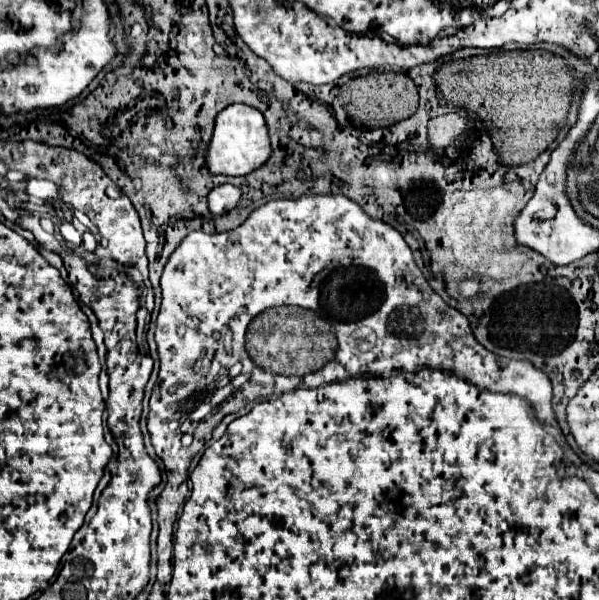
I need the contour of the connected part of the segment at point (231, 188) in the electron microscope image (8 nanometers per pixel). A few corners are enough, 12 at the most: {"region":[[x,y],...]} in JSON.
{"region":[[219,185],[209,193],[209,211],[227,215],[237,207],[241,191]]}

